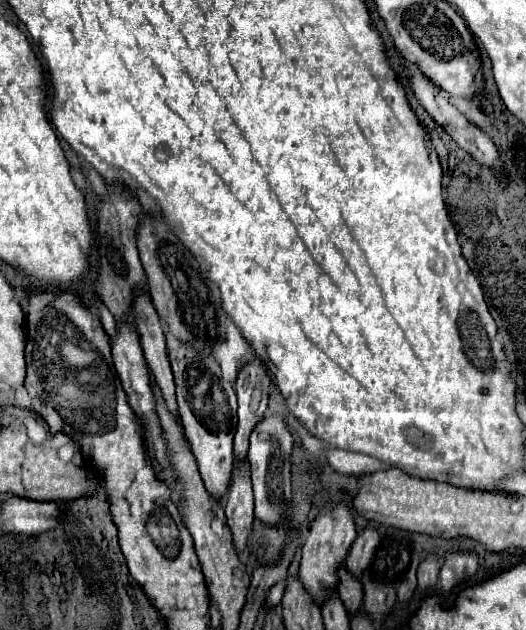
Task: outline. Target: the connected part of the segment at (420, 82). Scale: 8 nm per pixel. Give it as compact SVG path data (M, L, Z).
M417 74L411 80L411 88L417 100L423 104L423 108L453 136L453 140L465 152L469 152L477 162L485 166L497 162L499 152L493 140L485 132L481 132L475 124L471 124L453 104L449 104L449 100L439 94L439 88L435 84L431 84L425 76Z

